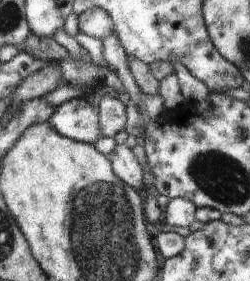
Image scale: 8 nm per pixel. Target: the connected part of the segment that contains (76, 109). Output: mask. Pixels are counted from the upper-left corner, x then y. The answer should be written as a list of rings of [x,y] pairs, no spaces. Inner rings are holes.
[[[74,98],[54,108],[50,128],[70,140],[94,144],[102,138],[97,106],[91,100]]]

